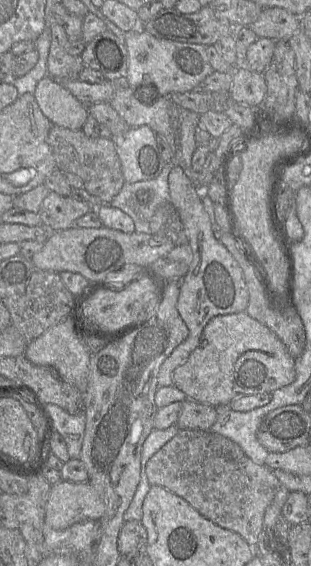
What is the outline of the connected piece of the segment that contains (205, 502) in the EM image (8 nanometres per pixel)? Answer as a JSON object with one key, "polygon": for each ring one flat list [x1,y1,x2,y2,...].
{"polygon":[[179,429,178,433,151,456,146,465,147,479,152,485,166,488,180,496,203,517,214,524,239,534,251,547,256,547,263,528,266,508,282,486,272,470,254,463,249,457,231,460,214,450,211,430]]}

